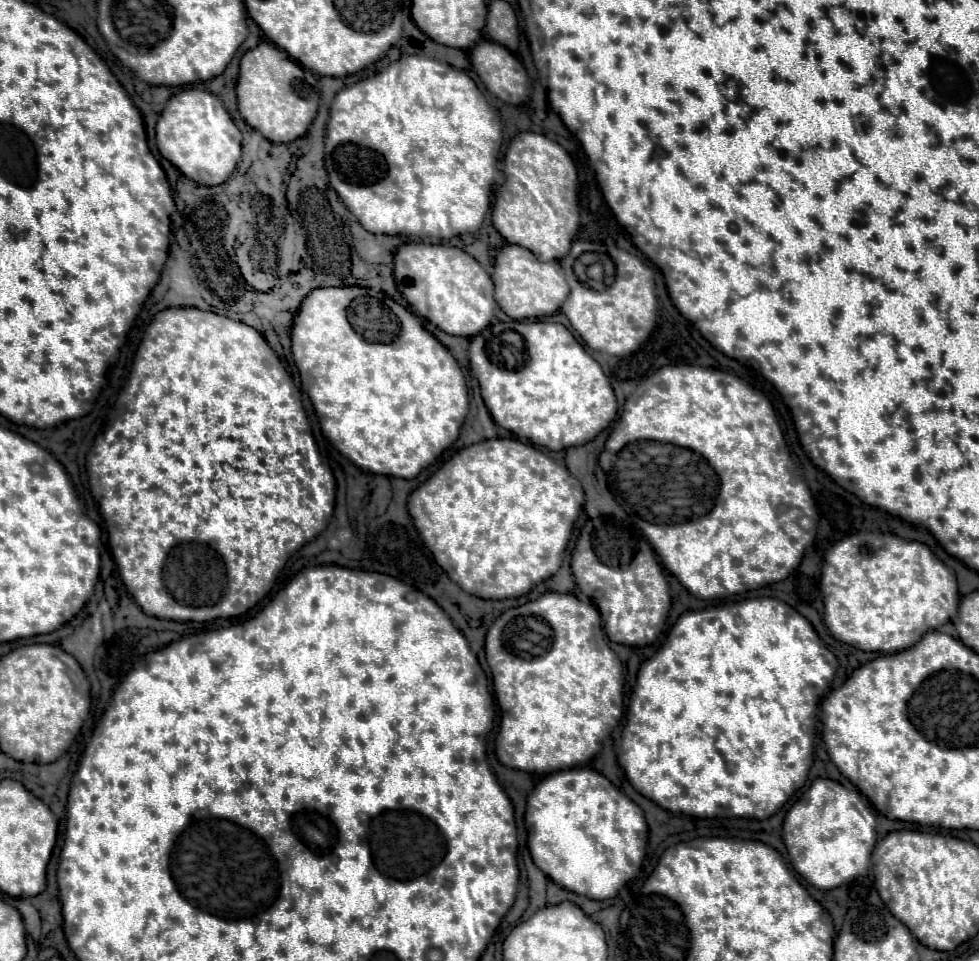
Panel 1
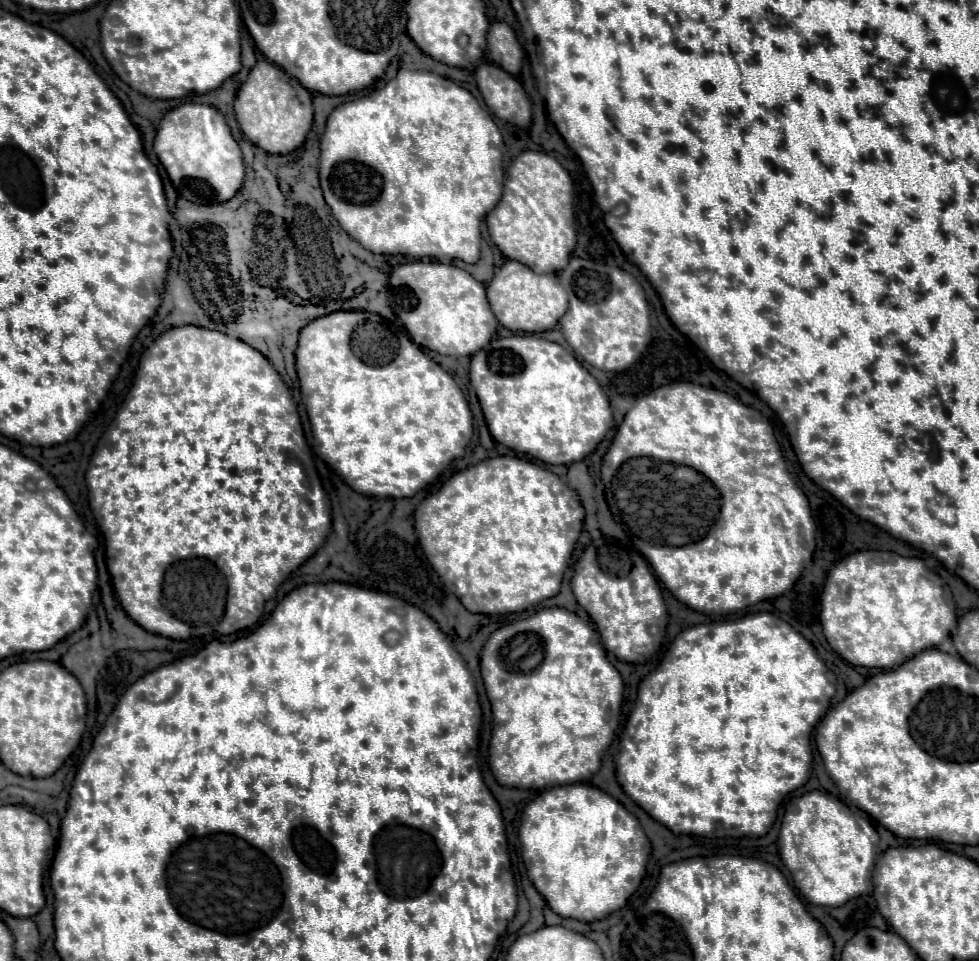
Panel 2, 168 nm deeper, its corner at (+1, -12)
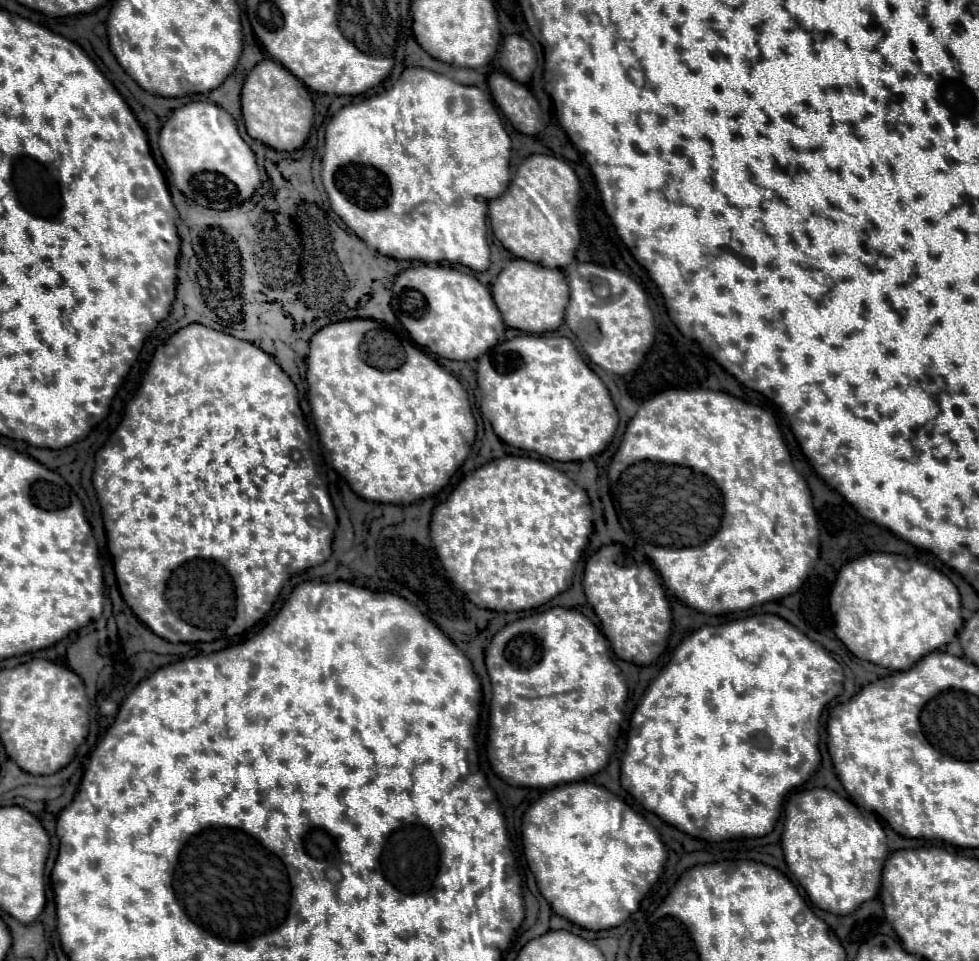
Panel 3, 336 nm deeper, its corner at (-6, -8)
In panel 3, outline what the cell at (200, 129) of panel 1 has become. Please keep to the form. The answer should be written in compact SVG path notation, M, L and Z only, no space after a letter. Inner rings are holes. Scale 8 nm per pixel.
M189 102L177 108L161 128L159 150L171 170L173 184L203 208L241 206L261 186L253 150L239 136L231 114L213 102Z

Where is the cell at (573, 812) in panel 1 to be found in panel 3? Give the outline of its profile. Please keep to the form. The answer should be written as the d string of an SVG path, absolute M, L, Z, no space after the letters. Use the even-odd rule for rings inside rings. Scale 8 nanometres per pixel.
M580 781L544 791L525 812L523 852L555 914L585 930L621 926L659 880L667 852L659 834L631 806L603 786Z

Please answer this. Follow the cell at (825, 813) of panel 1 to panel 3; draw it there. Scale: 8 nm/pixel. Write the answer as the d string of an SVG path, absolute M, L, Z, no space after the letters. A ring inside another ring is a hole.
M827 788L793 794L785 806L785 828L781 836L787 868L809 894L809 900L831 914L851 914L879 892L887 844L867 826L851 800Z

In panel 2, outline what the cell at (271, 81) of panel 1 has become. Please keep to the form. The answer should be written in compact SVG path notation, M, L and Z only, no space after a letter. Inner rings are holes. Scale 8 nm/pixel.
M260 60L250 70L246 82L238 90L234 110L244 136L270 154L288 154L302 146L314 116L312 94L268 60Z

